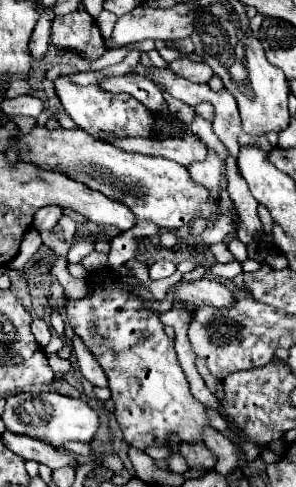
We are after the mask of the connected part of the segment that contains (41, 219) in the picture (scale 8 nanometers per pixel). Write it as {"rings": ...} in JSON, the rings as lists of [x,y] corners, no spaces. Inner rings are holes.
{"rings":[[[45,206],[45,208],[41,208],[41,210],[35,212],[33,226],[37,230],[51,230],[61,216],[63,216],[63,210],[59,206]]]}

